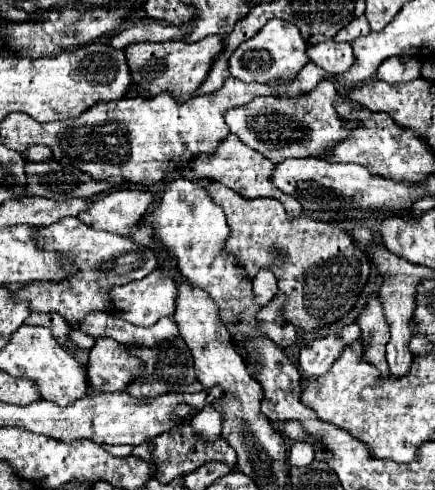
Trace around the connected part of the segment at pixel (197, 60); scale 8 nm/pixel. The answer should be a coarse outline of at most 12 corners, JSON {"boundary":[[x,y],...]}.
{"boundary":[[222,37],[134,43],[124,49],[148,97],[192,97]]}

